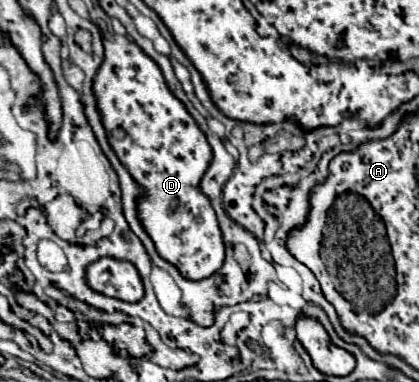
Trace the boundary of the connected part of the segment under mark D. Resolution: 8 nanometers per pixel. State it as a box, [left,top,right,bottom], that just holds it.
[92,28,224,278]

